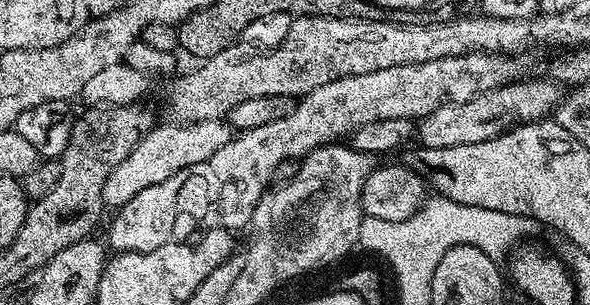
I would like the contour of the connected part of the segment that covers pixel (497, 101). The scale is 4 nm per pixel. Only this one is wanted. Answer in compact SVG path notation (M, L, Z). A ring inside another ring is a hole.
M517 79L511 85L491 89L482 95L474 95L474 99L466 99L466 103L443 105L430 111L430 115L419 118L419 144L426 149L466 147L474 143L486 143L486 139L494 139L508 129L515 129L521 123L545 120L562 100L561 86L551 79L524 80Z

